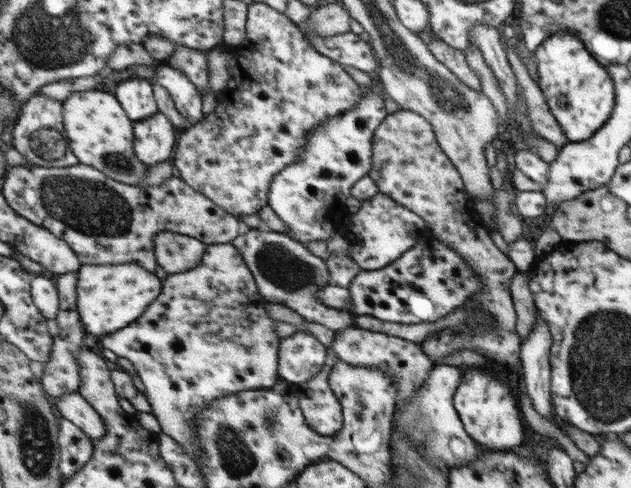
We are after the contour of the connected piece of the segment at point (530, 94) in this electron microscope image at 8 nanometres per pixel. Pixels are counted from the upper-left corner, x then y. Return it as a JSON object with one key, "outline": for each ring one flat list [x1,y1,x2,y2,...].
{"outline":[[505,38,502,39,502,46,504,46,504,51,507,54,510,68,512,68,516,76,516,81,520,85,521,98,526,103,526,111,528,111,533,130,559,147,570,143,570,139,566,137,564,129,552,115,542,90,530,76,525,59,516,49,514,43]]}

